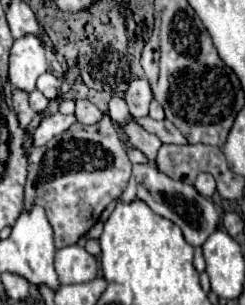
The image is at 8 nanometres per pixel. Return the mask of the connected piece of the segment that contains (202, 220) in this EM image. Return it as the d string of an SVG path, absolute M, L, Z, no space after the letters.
M142 163L142 165L132 167L132 177L128 181L128 187L124 189L124 193L120 195L118 201L122 201L122 203L144 201L154 213L158 213L158 215L170 219L172 223L176 223L182 229L184 239L194 247L202 245L208 239L210 231L216 231L216 227L218 227L218 213L214 209L212 199L198 195L198 191L194 191L192 185L178 183L178 181L170 179L168 175L160 173L152 165Z

